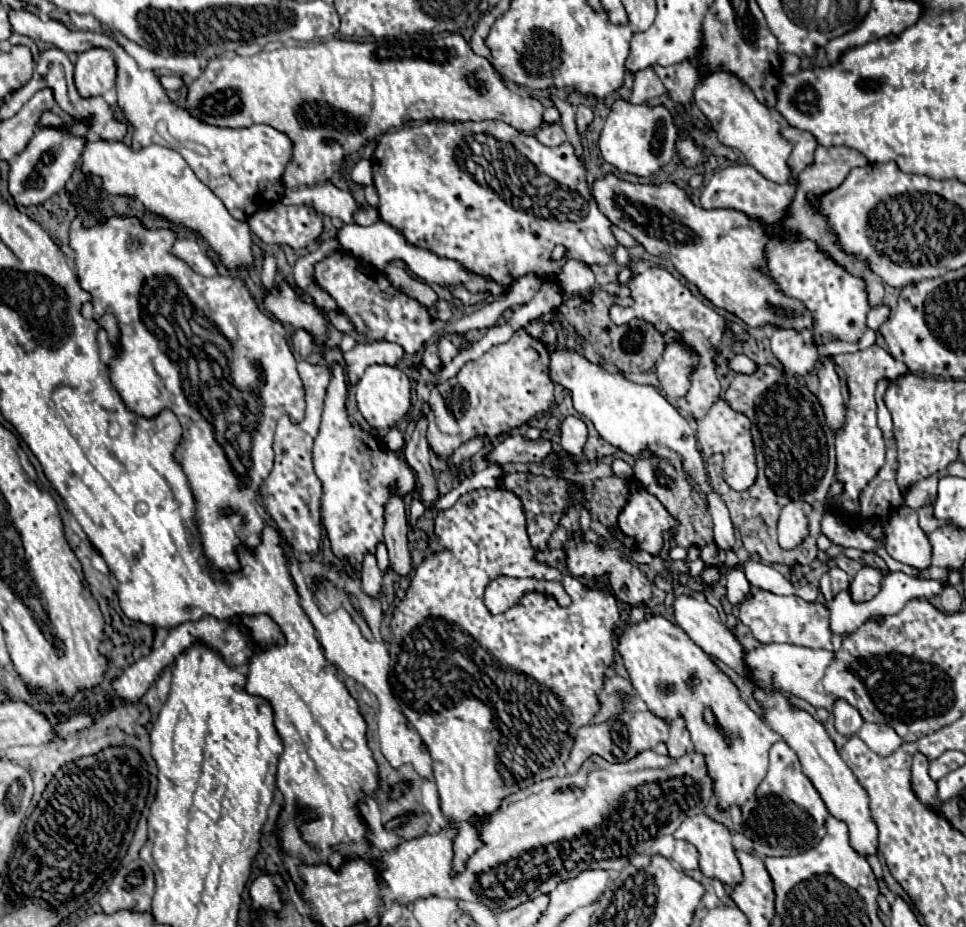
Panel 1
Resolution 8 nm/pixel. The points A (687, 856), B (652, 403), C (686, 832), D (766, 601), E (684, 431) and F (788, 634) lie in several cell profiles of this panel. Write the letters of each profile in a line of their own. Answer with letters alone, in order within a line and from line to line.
A
B E
C
D F

